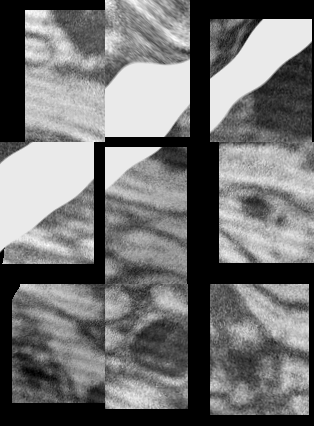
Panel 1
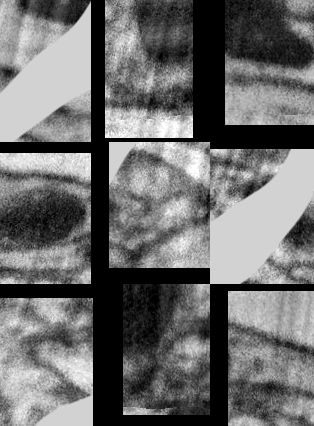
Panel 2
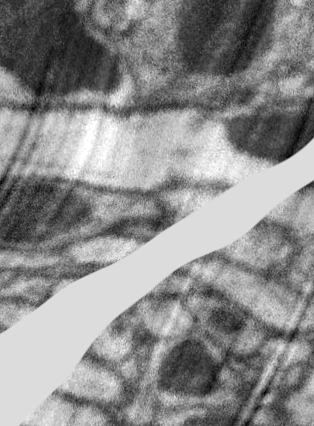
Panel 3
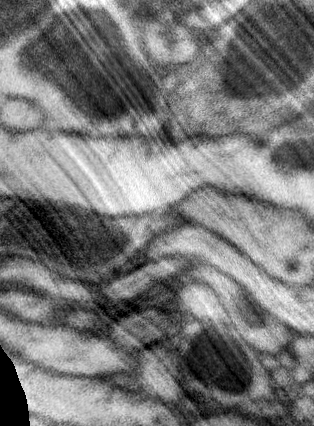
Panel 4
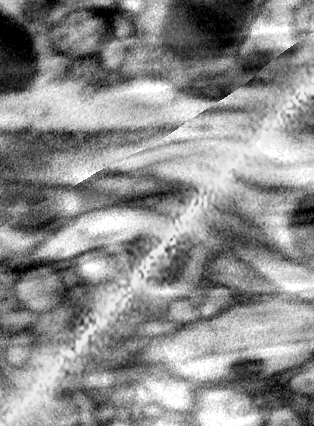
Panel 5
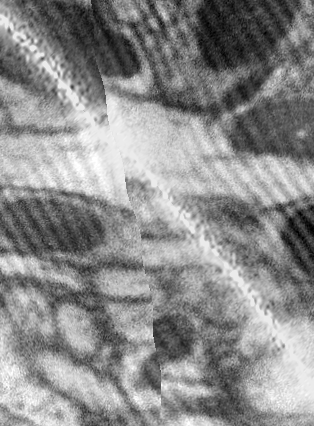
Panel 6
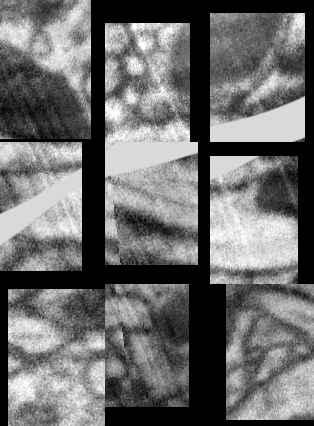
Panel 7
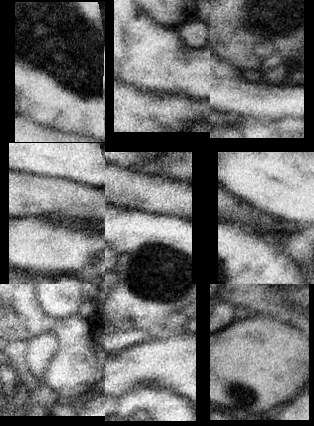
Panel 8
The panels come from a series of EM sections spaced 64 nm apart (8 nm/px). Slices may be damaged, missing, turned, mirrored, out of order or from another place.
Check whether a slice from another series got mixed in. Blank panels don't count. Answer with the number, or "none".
none

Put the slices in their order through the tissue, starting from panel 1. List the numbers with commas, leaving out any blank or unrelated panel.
1, 4, 3, 6, 2, 7, 5, 8

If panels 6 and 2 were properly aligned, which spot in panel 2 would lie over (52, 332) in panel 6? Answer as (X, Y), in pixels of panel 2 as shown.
(31, 311)

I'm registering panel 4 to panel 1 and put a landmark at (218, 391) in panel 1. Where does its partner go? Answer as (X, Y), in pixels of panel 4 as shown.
(262, 389)

